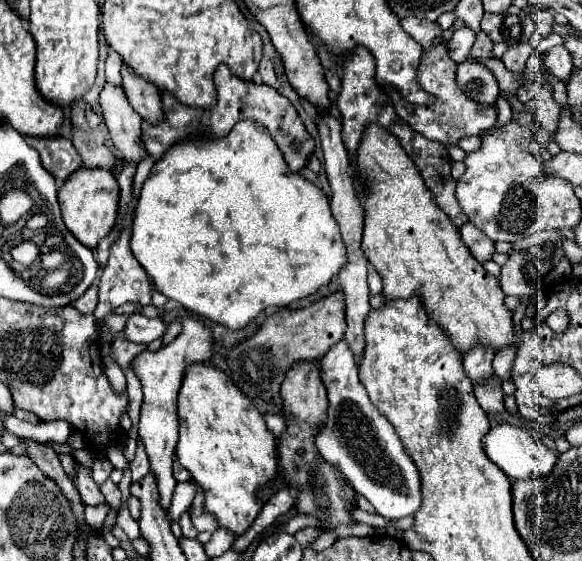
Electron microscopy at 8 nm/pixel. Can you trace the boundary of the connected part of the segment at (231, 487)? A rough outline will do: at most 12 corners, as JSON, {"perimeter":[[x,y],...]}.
{"perimeter":[[191,364],[175,454],[243,534],[275,436],[217,366]]}

